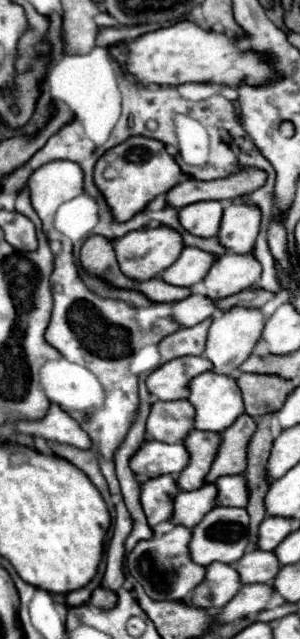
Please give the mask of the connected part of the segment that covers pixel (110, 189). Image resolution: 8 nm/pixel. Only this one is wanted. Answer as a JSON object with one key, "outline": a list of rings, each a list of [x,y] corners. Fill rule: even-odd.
{"outline":[[[132,136],[126,142],[110,148],[98,160],[94,170],[96,186],[104,194],[118,222],[130,220],[134,214],[144,210],[146,204],[154,200],[158,194],[164,194],[172,186],[176,186],[180,178],[182,178],[182,170],[176,164],[176,160],[166,152],[164,144],[160,140],[146,138],[146,136]]]}

